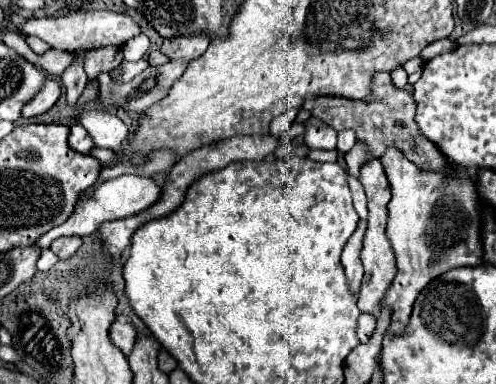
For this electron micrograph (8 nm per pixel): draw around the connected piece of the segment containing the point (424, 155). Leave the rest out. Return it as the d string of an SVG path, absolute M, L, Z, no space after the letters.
M389 72L375 74L375 78L371 80L371 94L365 100L355 100L355 112L349 112L351 110L349 106L339 106L337 110L337 106L333 108L333 102L337 102L337 98L335 100L323 98L323 105L313 100L306 100L302 108L310 111L313 116L321 118L323 122L331 124L335 130L343 130L343 128L357 130L357 138L365 140L371 148L369 158L381 158L385 148L395 144L419 168L445 170L445 160L439 154L437 146L427 138L423 138L423 134L419 134L419 126L415 126L415 102L411 98L411 92L407 92L405 88L397 88Z

